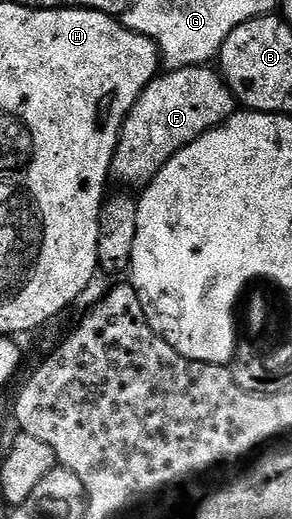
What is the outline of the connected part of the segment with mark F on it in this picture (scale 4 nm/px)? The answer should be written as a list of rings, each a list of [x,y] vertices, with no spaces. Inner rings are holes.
[[[214,68],[173,69],[156,76],[145,87],[121,127],[119,142],[111,160],[111,177],[123,184],[120,186],[142,190],[150,185],[165,163],[173,159],[173,155],[180,153],[185,146],[209,130],[228,121],[236,112],[235,97]]]

